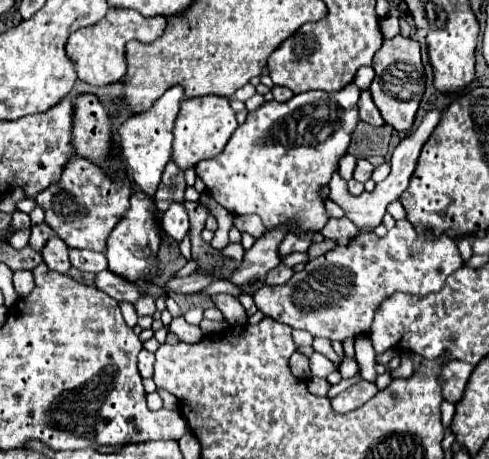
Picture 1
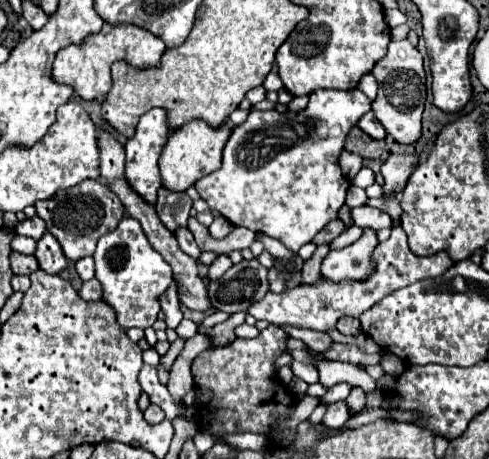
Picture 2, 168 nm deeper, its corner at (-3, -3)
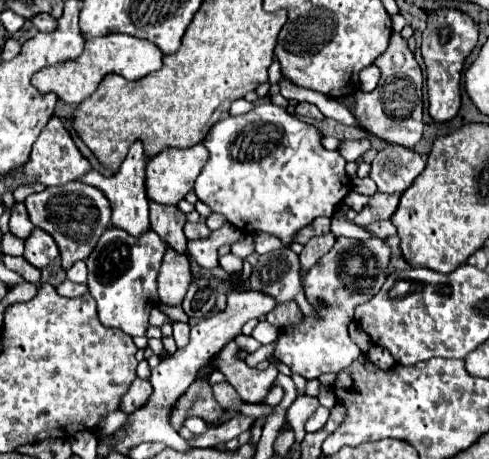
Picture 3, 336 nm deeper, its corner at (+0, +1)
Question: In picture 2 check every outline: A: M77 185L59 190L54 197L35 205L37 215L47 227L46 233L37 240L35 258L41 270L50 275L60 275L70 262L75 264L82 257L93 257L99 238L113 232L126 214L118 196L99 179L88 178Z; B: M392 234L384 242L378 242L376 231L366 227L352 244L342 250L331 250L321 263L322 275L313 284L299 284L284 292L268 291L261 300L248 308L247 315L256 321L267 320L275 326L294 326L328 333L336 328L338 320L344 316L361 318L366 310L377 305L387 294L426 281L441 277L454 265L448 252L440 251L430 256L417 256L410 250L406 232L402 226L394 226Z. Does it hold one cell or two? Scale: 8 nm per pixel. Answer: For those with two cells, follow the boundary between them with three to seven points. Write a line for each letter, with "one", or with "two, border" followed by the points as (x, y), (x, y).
A: two, border (47, 230), (58, 242), (69, 262)
B: two, border (378, 242), (370, 254), (371, 270), (364, 278), (334, 280), (330, 277), (321, 276)

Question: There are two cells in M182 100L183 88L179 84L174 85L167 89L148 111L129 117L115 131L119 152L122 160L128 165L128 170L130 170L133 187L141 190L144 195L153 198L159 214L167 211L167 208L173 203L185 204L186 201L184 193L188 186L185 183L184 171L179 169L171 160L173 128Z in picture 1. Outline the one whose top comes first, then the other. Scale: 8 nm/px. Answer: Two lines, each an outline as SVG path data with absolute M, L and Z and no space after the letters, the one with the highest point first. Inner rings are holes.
M179 84L174 85L167 89L148 111L129 117L115 131L119 144L119 152L122 160L128 165L128 170L130 170L133 187L141 190L148 197L155 196L164 168L169 163L169 160L171 160L174 139L173 128L182 100L183 88Z
M169 160L169 163L164 168L157 192L152 197L159 214L167 211L167 208L173 203L185 204L184 193L187 188L184 171L179 169L175 162Z

